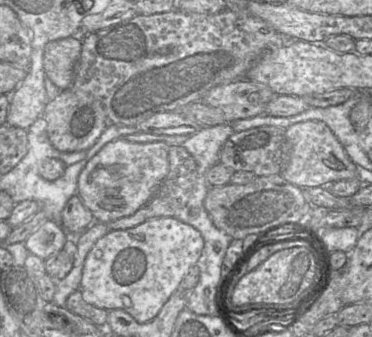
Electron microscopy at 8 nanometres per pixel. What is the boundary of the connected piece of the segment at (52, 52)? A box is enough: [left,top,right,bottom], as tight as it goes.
[43,36,82,91]

